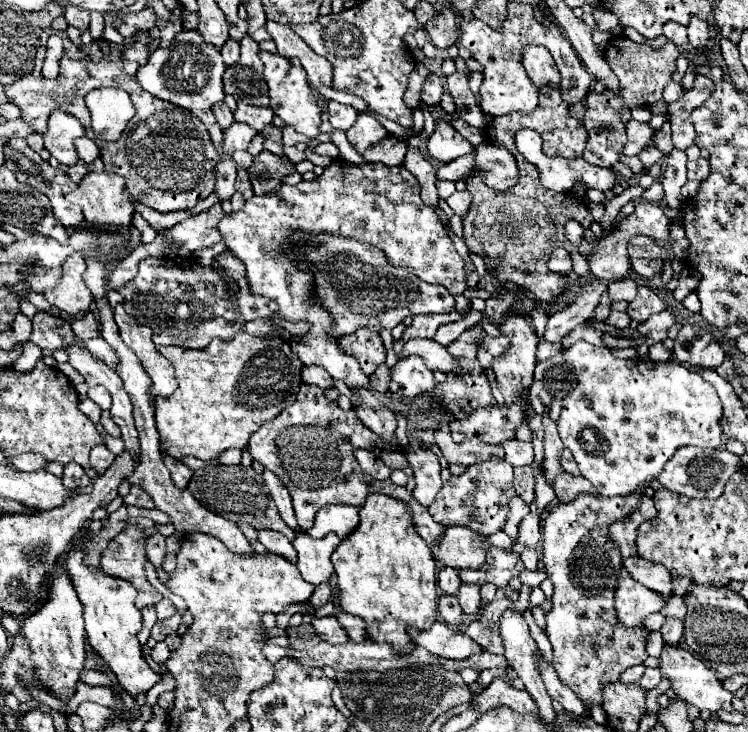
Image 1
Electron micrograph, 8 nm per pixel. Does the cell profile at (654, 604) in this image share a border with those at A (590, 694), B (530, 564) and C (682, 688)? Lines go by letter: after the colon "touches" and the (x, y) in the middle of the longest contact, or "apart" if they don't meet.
A: touches (615, 608)
B: apart
C: apart

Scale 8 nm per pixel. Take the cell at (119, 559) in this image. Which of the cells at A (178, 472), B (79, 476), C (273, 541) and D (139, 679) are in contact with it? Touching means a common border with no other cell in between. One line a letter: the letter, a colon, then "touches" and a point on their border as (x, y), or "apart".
A: apart
B: apart
C: apart
D: touches (126, 582)

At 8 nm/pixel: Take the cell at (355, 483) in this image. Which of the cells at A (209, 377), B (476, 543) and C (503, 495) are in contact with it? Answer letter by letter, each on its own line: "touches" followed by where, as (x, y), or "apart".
A: touches (275, 416)
B: touches (440, 537)
C: touches (433, 518)

